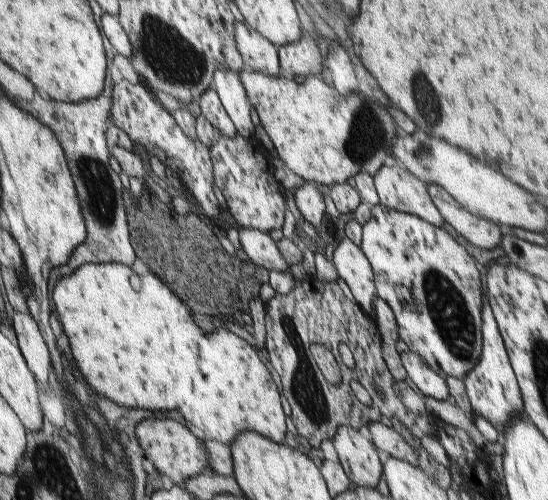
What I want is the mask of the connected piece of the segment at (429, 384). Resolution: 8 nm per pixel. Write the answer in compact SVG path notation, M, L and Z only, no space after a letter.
M407 351L402 353L401 364L406 372L406 377L415 385L417 391L422 393L424 398L432 398L436 401L446 401L448 399L448 389L444 380L428 367L415 353Z

